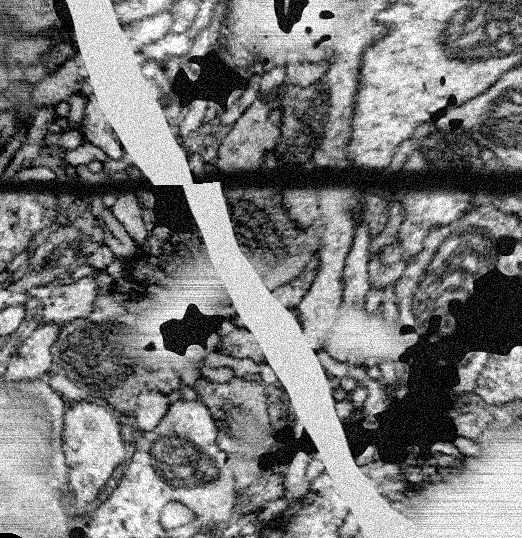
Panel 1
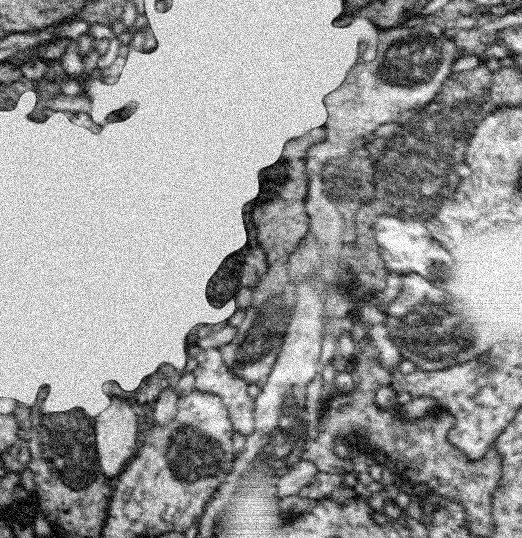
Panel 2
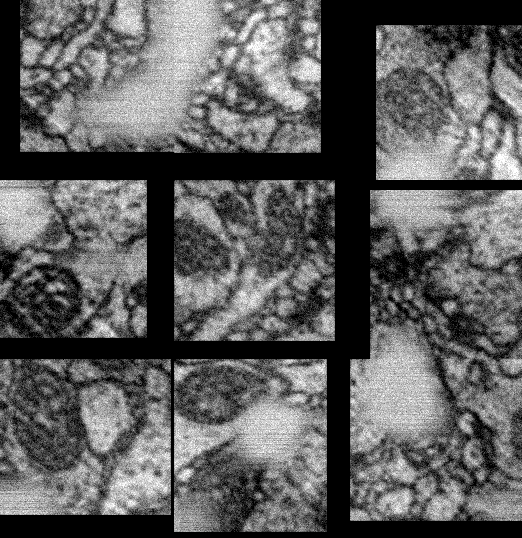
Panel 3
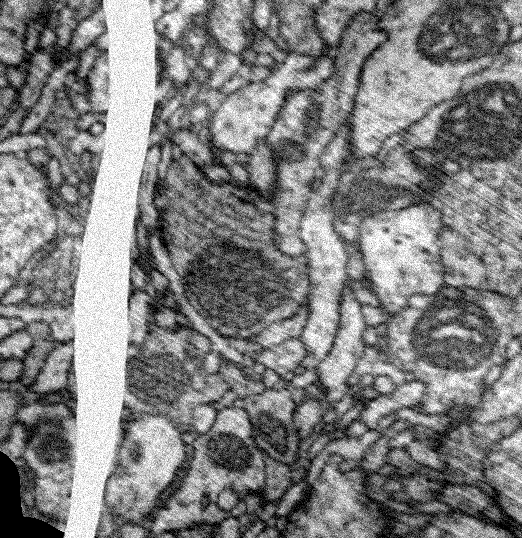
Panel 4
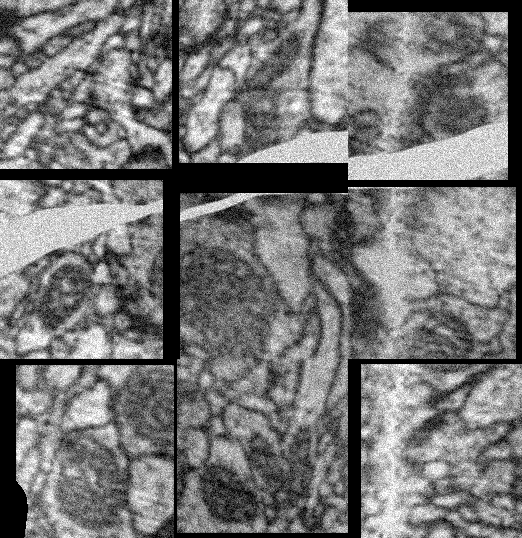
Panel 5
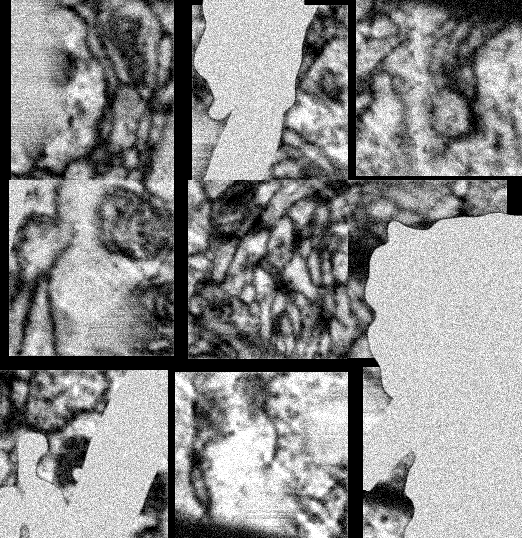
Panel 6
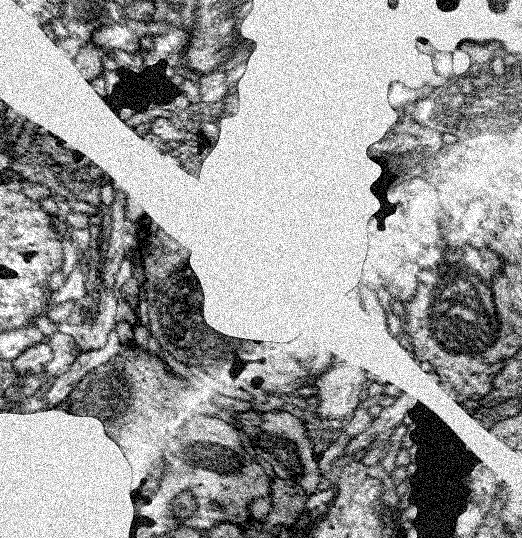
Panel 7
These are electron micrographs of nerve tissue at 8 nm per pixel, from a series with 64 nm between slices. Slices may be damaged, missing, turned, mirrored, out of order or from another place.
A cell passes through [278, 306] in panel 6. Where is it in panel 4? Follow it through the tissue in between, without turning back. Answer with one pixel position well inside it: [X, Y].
[161, 90]

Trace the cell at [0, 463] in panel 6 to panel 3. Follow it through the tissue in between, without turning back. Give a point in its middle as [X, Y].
[49, 59]

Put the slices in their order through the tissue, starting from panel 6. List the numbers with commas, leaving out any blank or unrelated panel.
6, 7, 4, 1, 5, 3, 2

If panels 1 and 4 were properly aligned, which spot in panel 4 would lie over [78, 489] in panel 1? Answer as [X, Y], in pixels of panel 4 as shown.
[134, 484]

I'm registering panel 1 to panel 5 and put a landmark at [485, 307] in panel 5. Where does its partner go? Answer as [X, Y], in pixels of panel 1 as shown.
[521, 220]

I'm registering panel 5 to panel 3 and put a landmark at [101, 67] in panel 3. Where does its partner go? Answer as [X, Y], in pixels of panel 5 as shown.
[245, 62]

